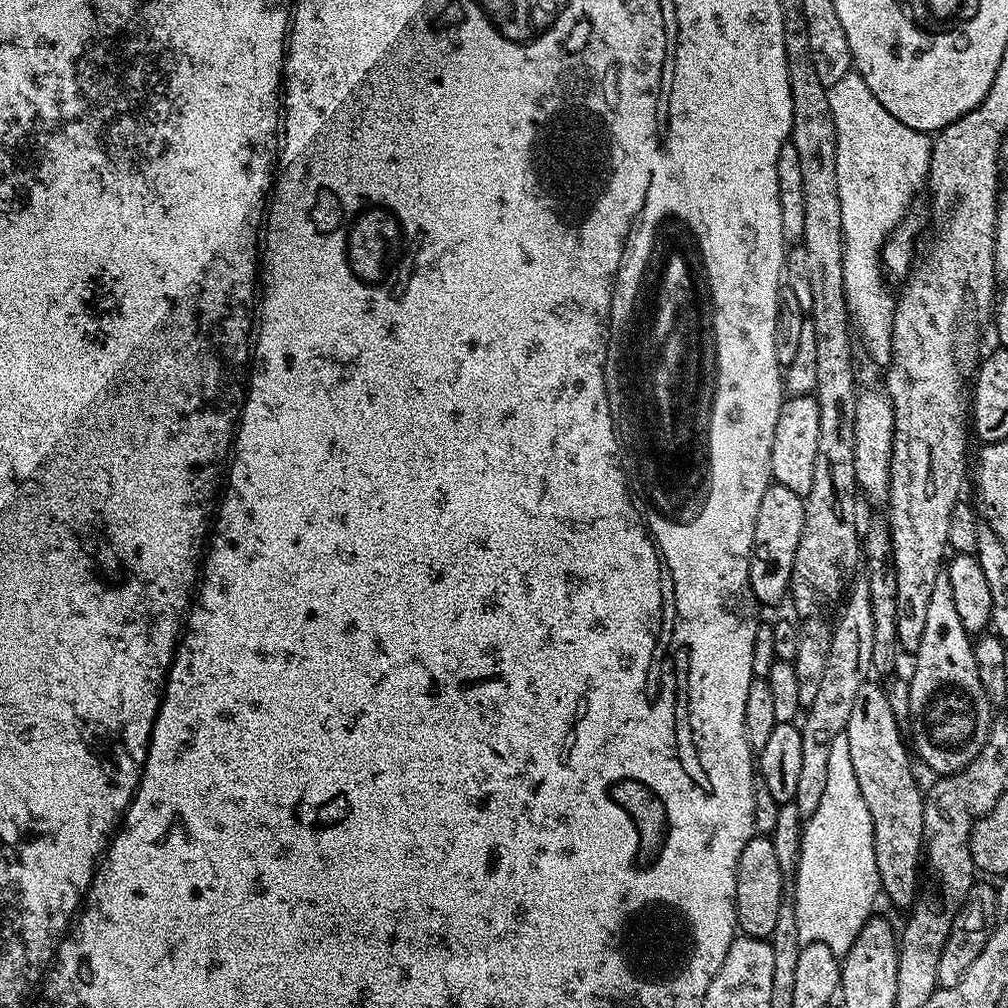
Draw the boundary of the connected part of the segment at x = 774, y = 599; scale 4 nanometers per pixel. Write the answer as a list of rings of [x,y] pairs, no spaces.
[[[775,482],[768,485],[766,494],[760,496],[762,506],[758,506],[758,522],[752,525],[754,546],[750,566],[750,586],[756,595],[757,605],[772,608],[789,599],[792,587],[792,567],[794,566],[798,542],[804,529],[805,497],[794,494],[787,486]]]

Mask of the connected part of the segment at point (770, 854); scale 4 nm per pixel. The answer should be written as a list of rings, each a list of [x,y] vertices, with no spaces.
[[[764,834],[753,835],[750,842],[746,842],[746,850],[738,858],[736,867],[736,927],[745,936],[771,937],[774,925],[778,922],[778,910],[785,903],[784,880],[786,873],[782,866],[778,866],[778,854],[774,854],[774,846],[771,839]]]

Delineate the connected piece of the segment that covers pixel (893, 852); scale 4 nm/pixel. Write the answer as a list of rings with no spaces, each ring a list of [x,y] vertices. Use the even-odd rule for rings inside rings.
[[[875,682],[863,684],[854,697],[854,710],[850,710],[846,735],[850,742],[850,759],[854,765],[854,775],[858,777],[858,790],[862,790],[862,798],[866,798],[866,810],[870,810],[870,822],[874,826],[874,858],[878,862],[880,887],[883,895],[888,895],[888,900],[894,907],[908,910],[916,903],[916,893],[922,879],[924,792],[916,785],[916,776],[912,773],[913,757],[910,755],[905,733],[904,736],[900,733],[900,724],[896,721],[896,712],[892,706],[893,701],[881,685],[879,688]]]

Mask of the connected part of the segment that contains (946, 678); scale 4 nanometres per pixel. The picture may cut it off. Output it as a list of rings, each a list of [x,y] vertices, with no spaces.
[[[942,570],[926,606],[926,630],[922,630],[922,642],[914,653],[916,665],[912,668],[906,693],[908,720],[912,723],[911,747],[918,760],[920,755],[921,762],[930,771],[936,772],[932,774],[937,777],[961,772],[966,765],[974,762],[994,723],[994,704],[982,686],[982,678],[978,678],[973,643],[973,637],[958,619],[954,593],[950,591],[950,578],[947,571]]]

